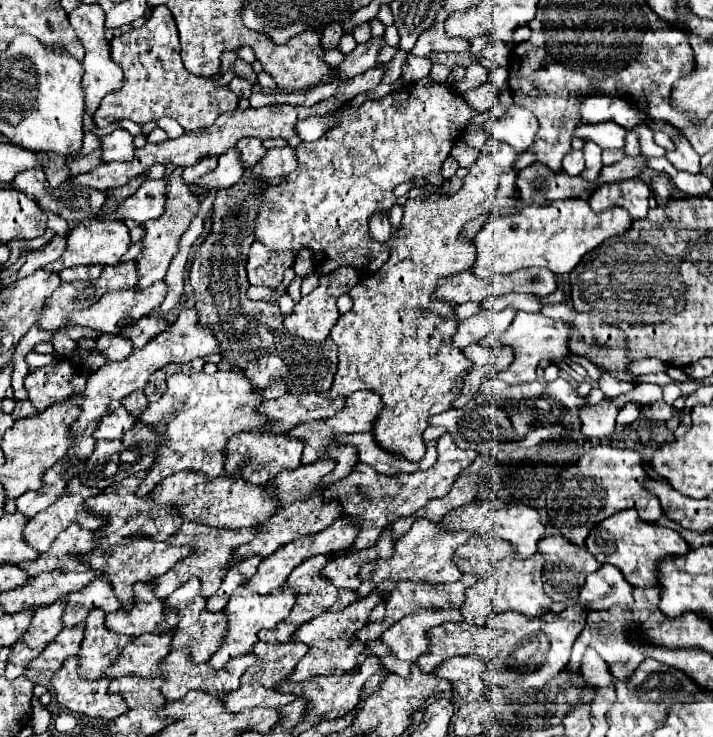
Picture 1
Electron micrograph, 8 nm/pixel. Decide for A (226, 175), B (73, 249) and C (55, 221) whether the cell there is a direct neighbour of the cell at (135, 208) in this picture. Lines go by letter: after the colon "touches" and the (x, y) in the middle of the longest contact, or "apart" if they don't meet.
A: apart
B: touches (111, 219)
C: apart

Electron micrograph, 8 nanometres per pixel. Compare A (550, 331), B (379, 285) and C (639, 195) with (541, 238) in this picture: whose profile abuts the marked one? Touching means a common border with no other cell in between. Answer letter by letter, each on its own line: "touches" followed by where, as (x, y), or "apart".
A: apart
B: touches (475, 255)
C: touches (609, 208)

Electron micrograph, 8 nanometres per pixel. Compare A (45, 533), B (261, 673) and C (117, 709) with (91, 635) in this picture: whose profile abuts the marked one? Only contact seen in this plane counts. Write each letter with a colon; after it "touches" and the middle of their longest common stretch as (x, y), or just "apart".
A: apart
B: apart
C: touches (79, 675)

